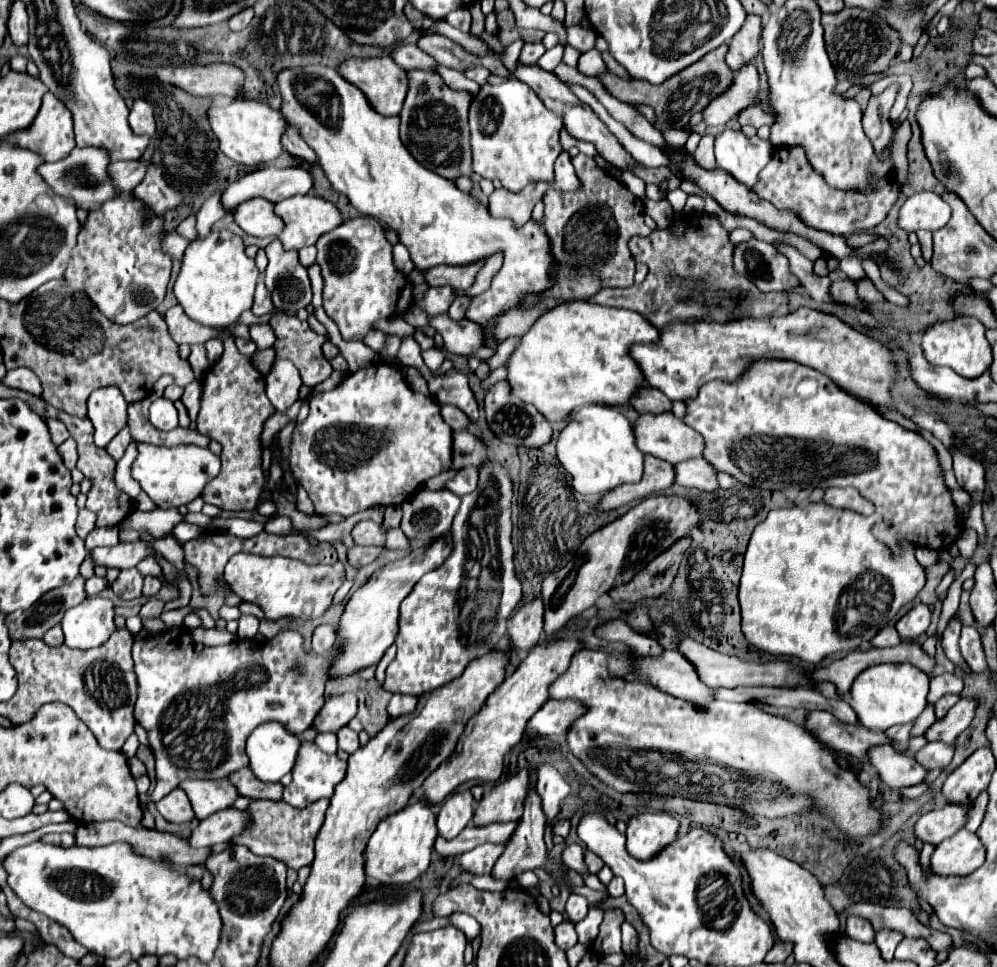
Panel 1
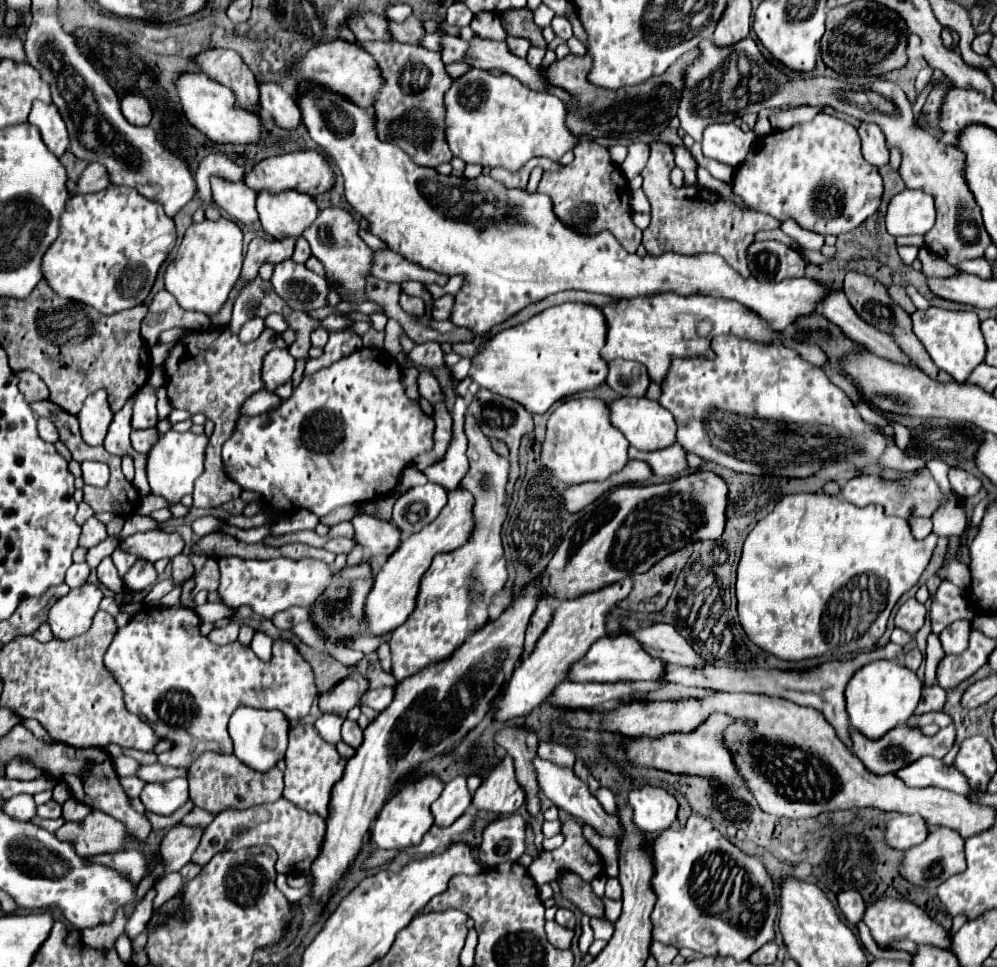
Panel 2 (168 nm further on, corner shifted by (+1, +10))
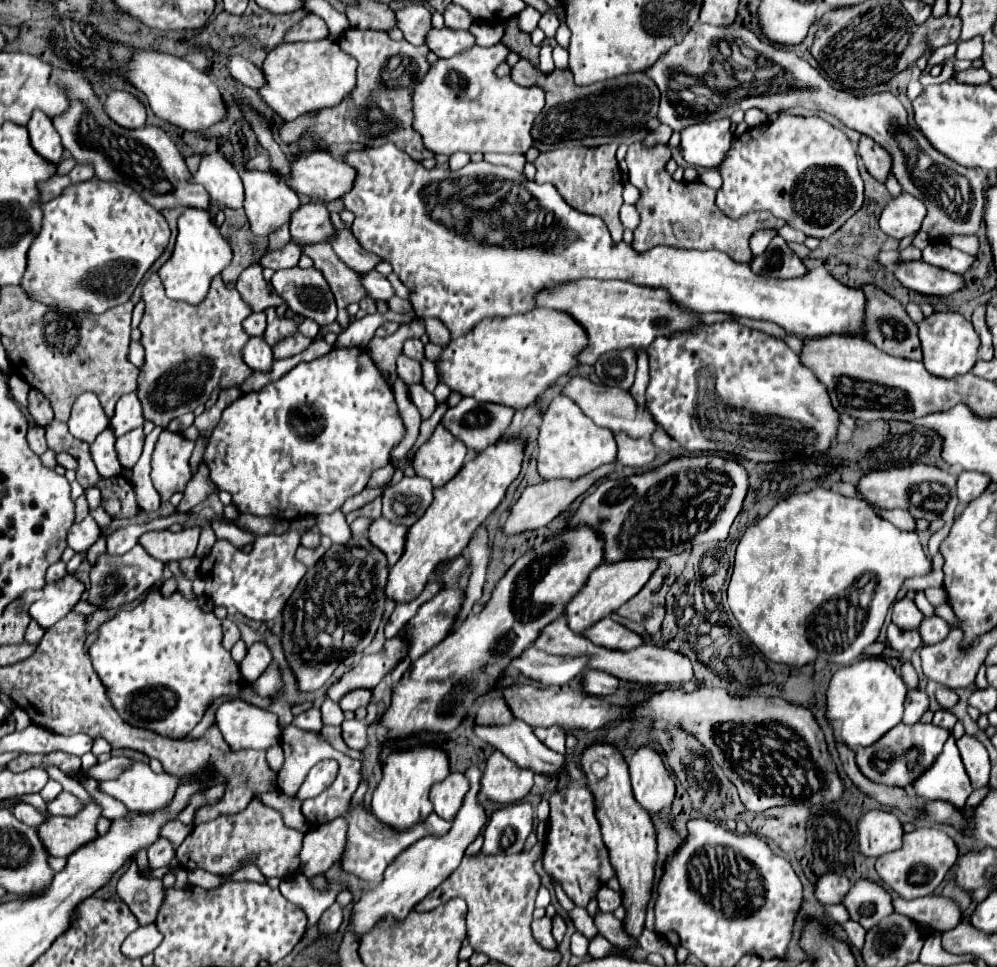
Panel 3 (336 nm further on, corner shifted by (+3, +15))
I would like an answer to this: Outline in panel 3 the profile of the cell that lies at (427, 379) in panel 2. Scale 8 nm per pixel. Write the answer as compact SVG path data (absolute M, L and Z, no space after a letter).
M404 354L398 358L398 376L406 382L406 384L422 384L422 364L406 358Z

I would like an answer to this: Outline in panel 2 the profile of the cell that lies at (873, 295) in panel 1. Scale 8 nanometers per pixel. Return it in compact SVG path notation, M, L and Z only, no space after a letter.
M892 285L888 291L890 291L890 297L894 297L894 301L896 301L908 315L912 315L912 313L916 311L916 307L912 305L912 301L910 301L910 297L906 295L906 289L904 289L904 287Z

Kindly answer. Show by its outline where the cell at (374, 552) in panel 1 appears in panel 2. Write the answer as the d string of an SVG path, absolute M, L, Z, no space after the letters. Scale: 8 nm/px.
M334 537L334 539L330 539L330 541L324 545L324 549L326 549L326 551L332 551L332 553L348 553L348 551L352 549L352 545L354 545L352 539Z

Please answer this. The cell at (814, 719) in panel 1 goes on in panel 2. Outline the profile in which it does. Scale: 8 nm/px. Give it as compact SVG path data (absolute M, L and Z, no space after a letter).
M908 723L898 725L898 729L892 729L890 733L886 733L886 737L878 739L878 741L866 741L866 737L862 737L862 733L852 733L852 753L866 765L866 769L874 775L888 775L888 773L896 773L900 769L904 769L906 765L918 761L920 757L936 757L942 759L950 749L952 743L956 739L956 729L954 725L948 725L946 729L940 729L936 735L926 737L922 735L920 727L912 727Z

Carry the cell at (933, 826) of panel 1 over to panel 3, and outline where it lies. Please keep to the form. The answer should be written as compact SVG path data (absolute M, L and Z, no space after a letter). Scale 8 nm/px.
M870 810L858 822L858 848L866 856L882 856L900 848L904 824L894 812Z

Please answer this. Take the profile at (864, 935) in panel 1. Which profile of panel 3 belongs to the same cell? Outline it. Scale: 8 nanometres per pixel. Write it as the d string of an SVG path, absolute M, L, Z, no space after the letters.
M828 872L816 882L816 898L822 904L840 904L848 894L848 888L852 888L852 882L846 876Z

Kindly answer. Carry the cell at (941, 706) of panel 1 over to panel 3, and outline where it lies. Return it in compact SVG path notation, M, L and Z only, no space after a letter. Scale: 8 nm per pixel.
M910 690L908 696L906 696L906 710L904 710L904 720L906 724L916 724L922 714L928 710L930 706L930 700L928 700L928 694L922 692L922 690Z

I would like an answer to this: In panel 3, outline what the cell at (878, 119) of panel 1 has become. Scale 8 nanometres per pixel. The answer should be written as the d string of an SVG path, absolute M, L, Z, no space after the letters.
M860 136L860 140L858 140L858 154L860 154L866 170L876 180L884 182L888 172L890 172L890 166L892 166L890 154L878 142L874 142L870 136Z

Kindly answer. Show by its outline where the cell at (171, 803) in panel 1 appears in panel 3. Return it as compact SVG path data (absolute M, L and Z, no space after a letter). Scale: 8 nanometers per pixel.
M136 762L116 780L98 782L98 790L114 796L122 804L126 804L132 812L154 812L164 810L180 786L180 778L172 774L156 774L148 764Z

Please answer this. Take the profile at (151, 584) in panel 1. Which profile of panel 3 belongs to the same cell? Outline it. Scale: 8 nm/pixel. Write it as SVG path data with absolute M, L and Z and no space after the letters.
M136 544L124 556L102 554L90 572L92 586L90 586L88 600L92 604L98 604L100 608L120 608L122 604L138 598L146 588L158 584L162 580L162 568L164 568L164 564L160 560L152 558L140 544Z

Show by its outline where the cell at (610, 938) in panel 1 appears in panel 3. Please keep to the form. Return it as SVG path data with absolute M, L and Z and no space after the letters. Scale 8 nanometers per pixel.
M574 908L574 910L568 912L568 914L570 914L576 930L580 930L586 938L592 940L592 938L598 934L598 928L594 926L594 922L592 922L592 918L590 918L590 914L588 914L586 908Z

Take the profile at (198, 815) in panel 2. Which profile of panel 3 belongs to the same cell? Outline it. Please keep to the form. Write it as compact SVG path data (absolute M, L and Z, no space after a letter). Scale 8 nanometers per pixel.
M172 820L172 822L164 824L164 828L160 830L160 836L166 836L166 838L172 840L172 844L180 846L182 840L190 834L190 830L192 830L192 828L190 828L188 824L182 824L180 820Z

